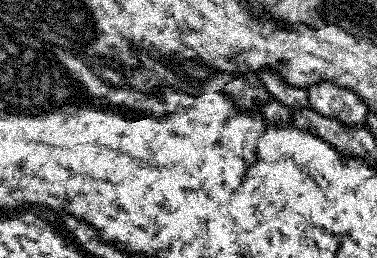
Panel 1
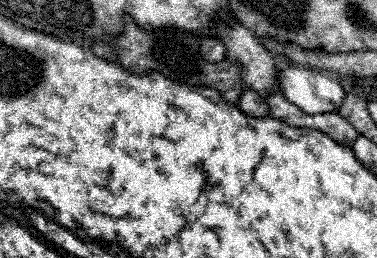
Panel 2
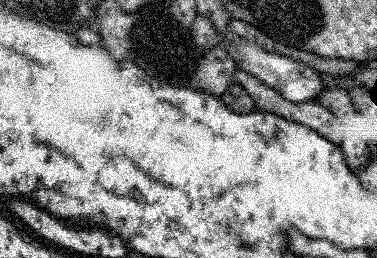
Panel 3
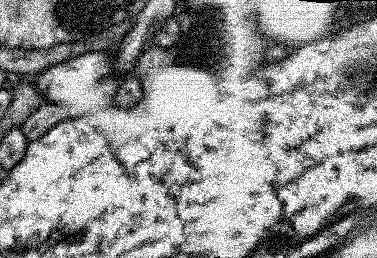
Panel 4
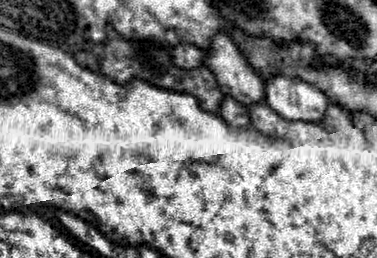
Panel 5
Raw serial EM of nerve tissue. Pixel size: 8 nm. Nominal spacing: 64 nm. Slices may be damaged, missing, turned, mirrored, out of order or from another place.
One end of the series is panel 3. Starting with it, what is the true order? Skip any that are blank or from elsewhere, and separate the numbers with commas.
3, 4, 2, 5, 1

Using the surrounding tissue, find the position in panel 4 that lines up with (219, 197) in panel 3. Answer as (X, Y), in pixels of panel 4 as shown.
(163, 188)

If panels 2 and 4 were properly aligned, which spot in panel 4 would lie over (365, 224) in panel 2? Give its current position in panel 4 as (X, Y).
(14, 211)

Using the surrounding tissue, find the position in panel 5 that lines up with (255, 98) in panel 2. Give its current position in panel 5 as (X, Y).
(232, 103)

